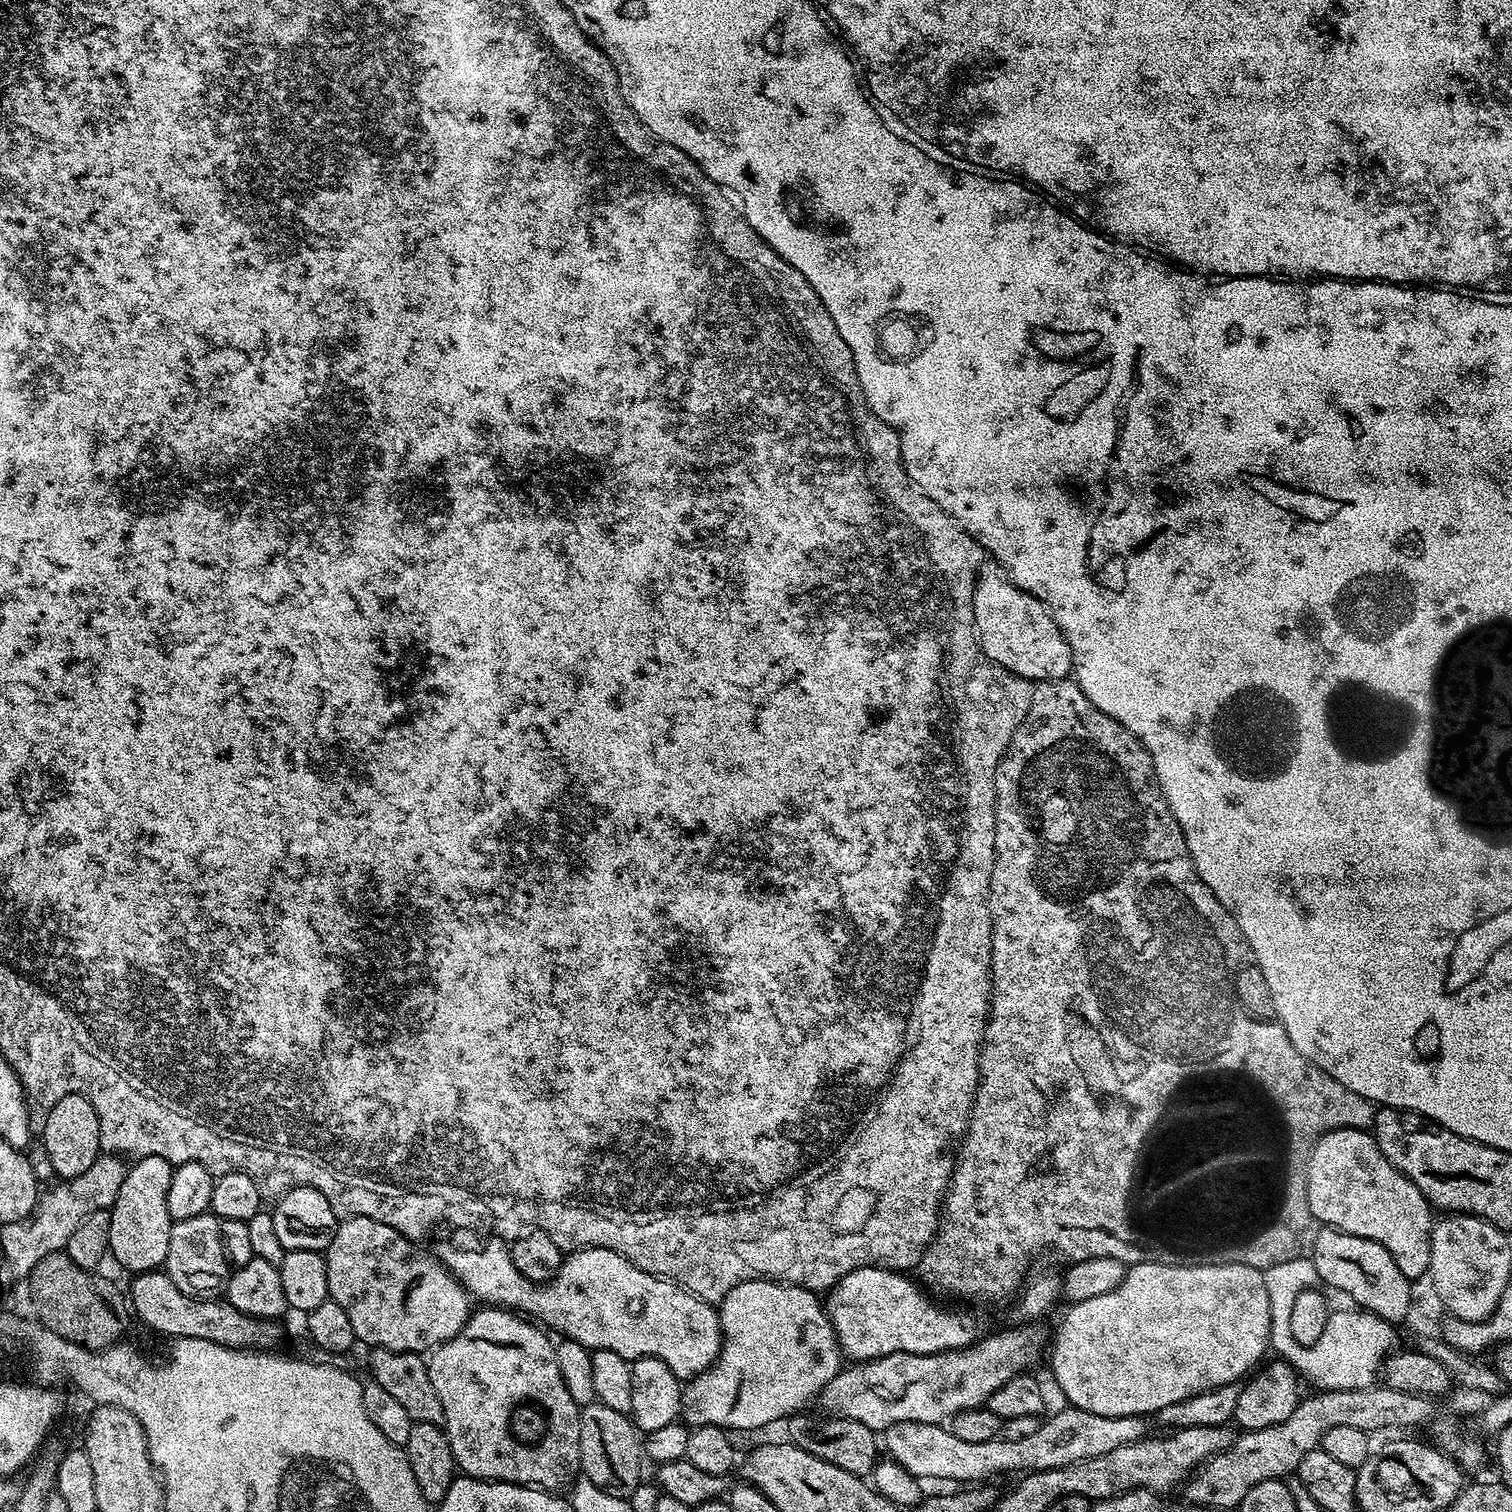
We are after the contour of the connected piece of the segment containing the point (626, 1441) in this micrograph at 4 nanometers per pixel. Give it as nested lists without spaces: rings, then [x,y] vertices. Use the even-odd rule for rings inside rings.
[[[598,1402],[581,1407],[580,1471],[583,1479],[594,1482],[594,1486],[606,1490],[606,1494],[631,1497],[634,1489],[642,1483],[640,1456],[642,1460],[641,1433],[625,1413],[610,1410],[610,1406]]]

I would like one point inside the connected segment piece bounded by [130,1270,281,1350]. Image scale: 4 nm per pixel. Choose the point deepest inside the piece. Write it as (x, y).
(155, 1300)

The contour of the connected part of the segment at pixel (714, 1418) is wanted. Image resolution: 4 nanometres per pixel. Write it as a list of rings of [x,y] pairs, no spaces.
[[[751,1280],[742,1282],[734,1286],[725,1294],[724,1299],[719,1301],[718,1311],[720,1313],[720,1329],[724,1335],[724,1345],[720,1347],[718,1358],[706,1369],[693,1376],[691,1380],[683,1385],[682,1395],[680,1397],[680,1406],[682,1409],[682,1420],[685,1425],[701,1428],[709,1424],[718,1426],[725,1430],[737,1428],[740,1432],[752,1432],[755,1428],[764,1428],[767,1424],[772,1424],[775,1420],[783,1421],[785,1418],[799,1413],[808,1403],[815,1401],[824,1387],[839,1374],[842,1367],[842,1353],[840,1351],[840,1342],[836,1338],[836,1331],[832,1325],[832,1319],[827,1314],[825,1305],[822,1303],[815,1291],[811,1288],[801,1288],[799,1284],[785,1284],[774,1280]]]

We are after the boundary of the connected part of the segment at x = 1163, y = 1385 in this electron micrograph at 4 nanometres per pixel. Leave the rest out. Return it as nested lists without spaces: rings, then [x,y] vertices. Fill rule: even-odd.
[[[1133,1264],[1125,1271],[1123,1282],[1113,1292],[1098,1294],[1098,1298],[1083,1300],[1067,1310],[1069,1312],[1061,1318],[1056,1332],[1054,1328],[1050,1340],[1052,1376],[1061,1394],[1068,1399],[1065,1400],[1067,1403],[1073,1408],[1090,1410],[1090,1414],[1143,1417],[1147,1417],[1148,1412],[1156,1414],[1174,1402],[1243,1381],[1265,1359],[1264,1351],[1267,1353],[1270,1348],[1270,1294],[1266,1294],[1263,1271],[1241,1264]]]

